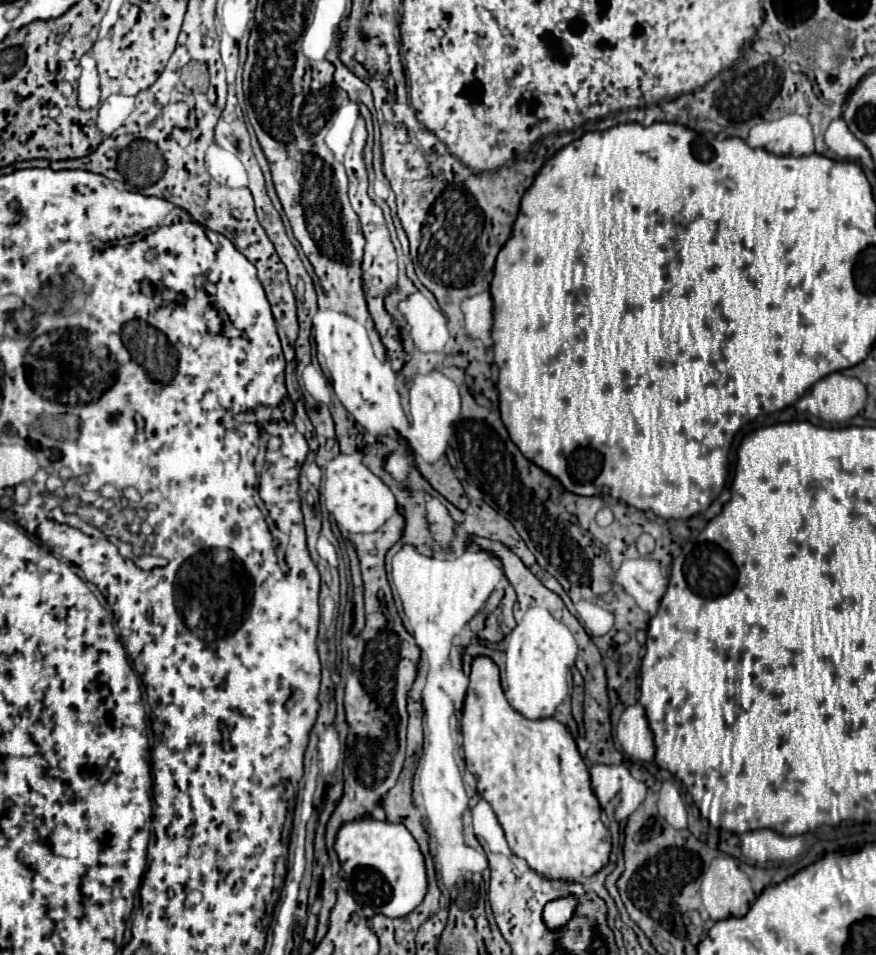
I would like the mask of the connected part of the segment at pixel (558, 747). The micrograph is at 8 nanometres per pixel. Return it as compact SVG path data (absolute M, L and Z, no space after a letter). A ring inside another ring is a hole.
M476 656L472 660L470 686L464 698L460 724L466 768L476 778L480 796L494 808L510 850L524 858L532 870L552 878L570 882L580 876L596 874L608 862L612 840L608 828L600 820L600 804L590 786L588 766L580 756L570 730L554 718L526 720L518 714L504 696L496 662L488 656Z

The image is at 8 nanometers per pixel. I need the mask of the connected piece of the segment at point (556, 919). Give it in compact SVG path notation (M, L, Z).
M550 902L544 908L544 922L548 928L560 928L568 922L572 910L576 908L576 902Z

